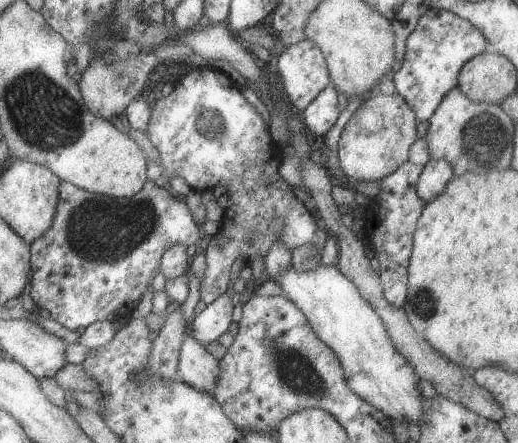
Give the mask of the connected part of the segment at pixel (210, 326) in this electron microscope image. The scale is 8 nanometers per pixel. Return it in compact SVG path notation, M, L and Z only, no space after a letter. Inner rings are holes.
M230 292L218 296L211 304L194 316L190 329L191 337L201 344L209 344L216 341L232 323L232 303Z

